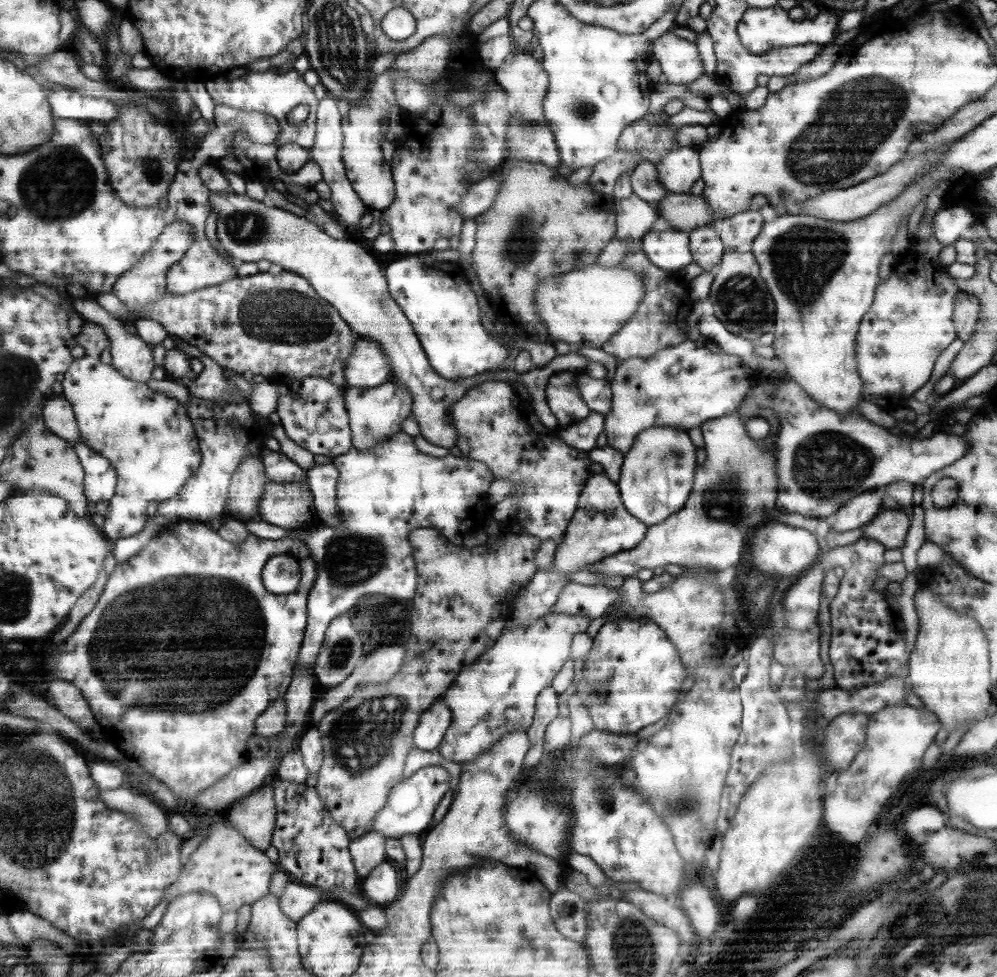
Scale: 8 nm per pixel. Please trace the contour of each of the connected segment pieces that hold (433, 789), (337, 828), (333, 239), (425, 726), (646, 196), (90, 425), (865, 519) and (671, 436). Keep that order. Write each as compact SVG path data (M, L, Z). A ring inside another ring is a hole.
M426 766L414 772L402 784L396 784L391 791L387 806L379 812L375 819L372 831L384 833L389 838L400 839L404 834L423 835L433 822L434 810L440 801L445 799L444 794L450 790L450 773L442 766Z
M280 781L275 783L275 801L277 813L271 846L279 852L276 863L292 882L330 892L336 889L344 889L349 893L360 890L361 880L349 849L352 840L342 825L332 818L317 788L309 787L305 782Z
M211 192L209 201L211 212L216 214L216 234L226 252L243 263L251 262L255 265L258 260L268 260L271 264L282 266L284 271L296 273L308 280L312 289L319 293L324 300L327 300L347 321L355 335L370 337L383 348L391 362L392 379L400 386L406 387L412 395L411 414L416 418L421 436L434 446L450 449L457 445L459 434L453 423L451 411L453 405L467 394L468 388L470 390L477 386L476 378L470 377L453 382L451 379L440 376L440 373L431 367L430 358L423 349L414 325L408 320L398 301L391 295L386 274L382 273L382 269L372 257L371 250L366 249L358 239L352 239L343 234L341 236L328 234L318 224L308 221L304 217L296 216L284 209L280 210L278 207L271 206L269 202L254 200L247 194L240 196L234 193L223 195ZM434 388L444 392L444 396L440 400L432 398Z
M440 699L435 701L428 712L423 712L423 714L424 716L420 716L419 726L416 727L414 734L416 748L434 750L439 747L451 725L452 711Z
M638 162L632 185L636 196L652 204L657 204L668 195L668 188L660 182L656 165L652 162Z
M85 320L78 339L88 353L65 373L62 395L74 405L83 442L109 458L118 469L118 491L110 501L104 527L104 532L116 542L143 530L148 500L162 503L183 491L182 486L195 475L203 460L202 450L185 405L102 362L104 350L113 345L106 328L99 322Z
M882 491L864 492L852 498L832 518L829 518L830 529L846 532L861 528L869 523L882 510Z
M652 427L636 435L632 448L623 458L618 487L626 511L646 524L664 523L686 506L691 497L696 470L696 446L684 430Z

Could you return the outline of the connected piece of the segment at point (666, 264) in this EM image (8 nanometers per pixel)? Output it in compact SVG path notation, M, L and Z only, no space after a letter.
M655 228L643 236L642 247L652 264L668 271L680 271L693 262L686 232Z

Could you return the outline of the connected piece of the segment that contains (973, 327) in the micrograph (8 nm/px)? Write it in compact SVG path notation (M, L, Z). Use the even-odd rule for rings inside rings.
M960 291L955 296L954 323L958 337L968 342L977 332L977 322L981 312L981 302L977 296Z

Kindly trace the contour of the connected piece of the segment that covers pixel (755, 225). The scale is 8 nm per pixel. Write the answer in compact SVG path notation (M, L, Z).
M748 209L722 219L717 225L724 242L723 248L736 248L738 252L750 252L753 240L759 235L764 219L758 210Z

